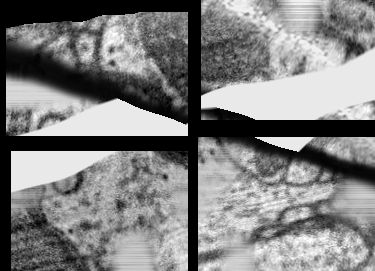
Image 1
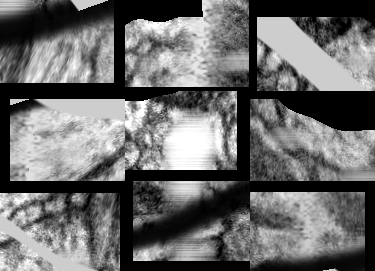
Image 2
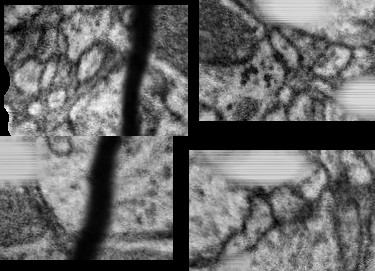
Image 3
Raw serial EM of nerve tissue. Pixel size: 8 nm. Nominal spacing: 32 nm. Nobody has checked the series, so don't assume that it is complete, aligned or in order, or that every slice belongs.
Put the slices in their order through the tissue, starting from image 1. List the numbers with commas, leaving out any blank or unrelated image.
1, 2, 3

